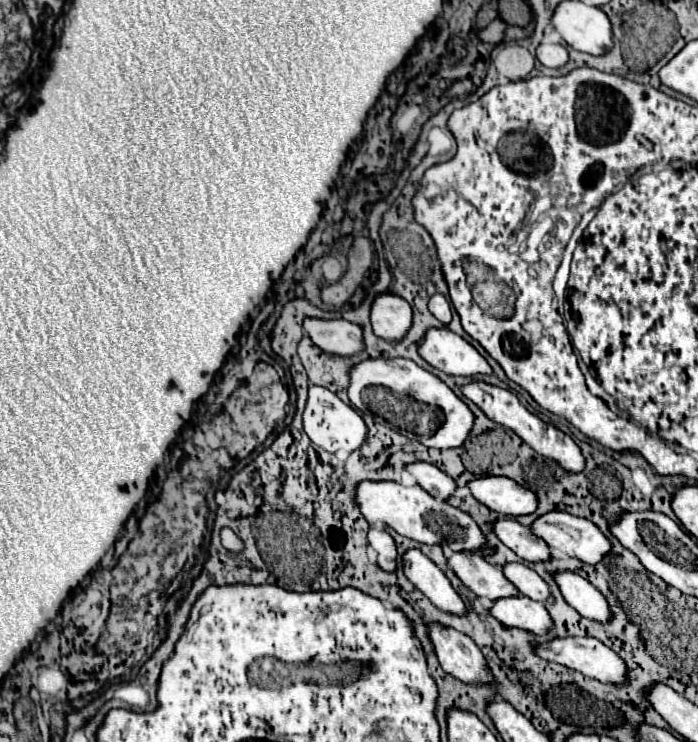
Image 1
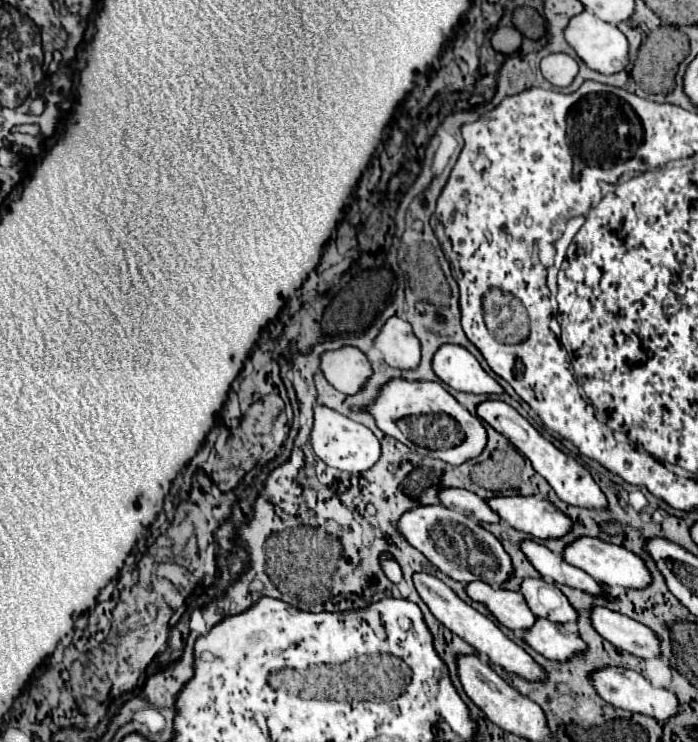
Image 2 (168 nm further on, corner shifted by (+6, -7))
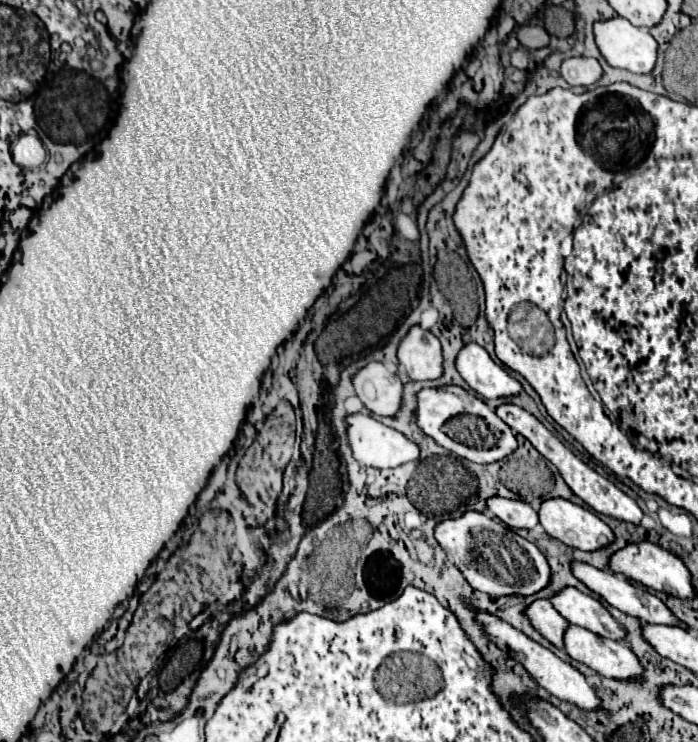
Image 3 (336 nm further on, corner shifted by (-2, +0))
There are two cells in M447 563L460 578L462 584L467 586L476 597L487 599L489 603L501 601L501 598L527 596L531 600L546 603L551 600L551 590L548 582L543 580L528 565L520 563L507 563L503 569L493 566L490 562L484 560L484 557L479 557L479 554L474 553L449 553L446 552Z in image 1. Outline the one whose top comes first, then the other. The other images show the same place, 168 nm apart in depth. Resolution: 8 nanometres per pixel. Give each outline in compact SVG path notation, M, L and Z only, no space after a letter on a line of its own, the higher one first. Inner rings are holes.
M446 552L447 563L476 597L487 599L489 603L501 598L521 597L521 591L504 575L503 569L474 553Z
M507 563L503 567L503 572L506 578L514 583L514 586L518 587L521 595L543 603L551 600L551 590L548 582L543 580L528 565L522 563Z

